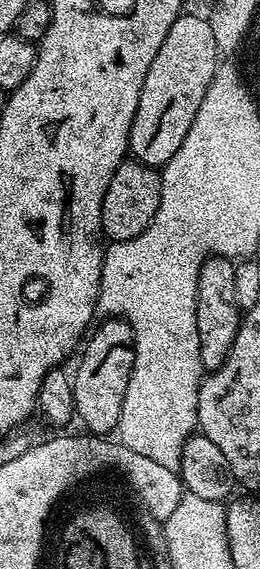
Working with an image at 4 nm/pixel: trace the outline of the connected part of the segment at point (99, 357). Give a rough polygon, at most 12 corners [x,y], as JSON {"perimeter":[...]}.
{"perimeter":[[105,318],[72,375],[76,419],[120,426],[136,350],[131,323]]}

